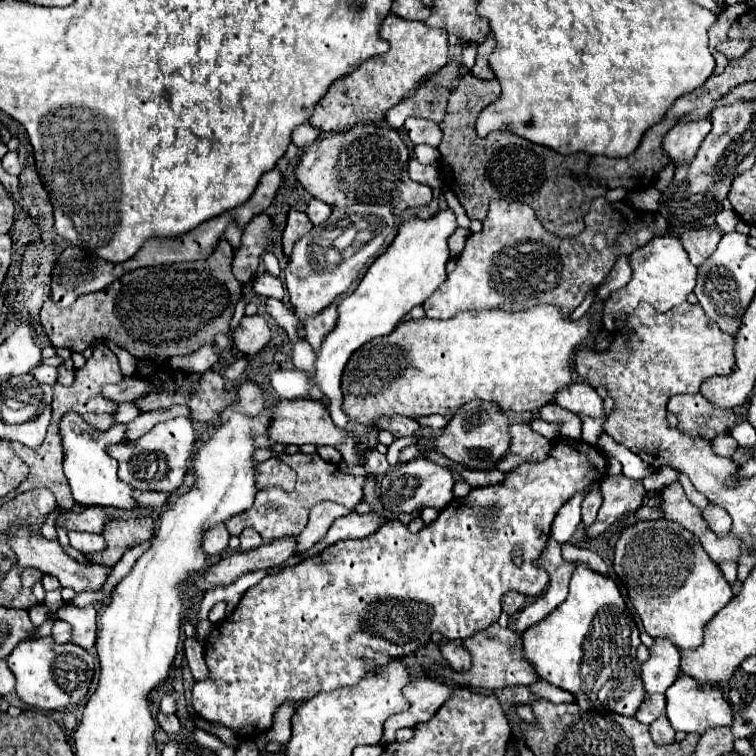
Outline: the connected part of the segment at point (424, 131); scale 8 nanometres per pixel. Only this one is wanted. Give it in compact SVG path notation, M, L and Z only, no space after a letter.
M409 117L409 119L405 121L403 127L405 127L409 139L411 139L415 145L419 145L419 143L427 143L427 145L437 147L439 141L441 141L441 129L439 129L439 125L433 123L433 121Z

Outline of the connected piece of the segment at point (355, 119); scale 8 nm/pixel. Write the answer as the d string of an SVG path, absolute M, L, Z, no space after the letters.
M387 15L381 23L381 37L389 41L391 49L383 55L371 57L347 77L329 87L329 93L315 105L309 119L313 127L323 131L343 131L359 123L381 121L383 115L401 103L409 91L423 85L423 81L437 73L447 63L447 33L417 21L403 21L397 15Z

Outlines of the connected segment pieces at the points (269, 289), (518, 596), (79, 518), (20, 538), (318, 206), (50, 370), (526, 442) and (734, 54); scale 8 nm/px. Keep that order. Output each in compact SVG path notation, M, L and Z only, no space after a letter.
M259 275L253 289L259 293L259 295L265 295L265 297L275 297L275 299L283 299L283 283L273 277L273 275Z
M509 591L509 593L505 593L505 597L503 597L503 611L513 617L513 615L517 615L517 613L525 607L525 603L527 603L527 597L525 597L523 593Z
M85 507L81 513L61 511L57 519L57 527L65 527L67 531L89 531L89 533L103 533L111 515L101 507Z
M13 525L11 537L13 537L13 541L11 541L13 547L11 547L11 549L17 553L17 565L15 565L15 567L5 575L5 579L1 581L1 591L3 591L5 595L9 595L9 597L17 597L17 593L21 593L21 573L23 573L25 567L35 567L35 569L39 569L39 571L43 571L43 573L47 573L47 575L55 575L63 587L71 587L71 589L75 589L75 591L95 591L95 589L99 589L99 587L105 583L107 575L111 573L109 567L101 567L101 565L81 565L81 563L77 563L75 559L71 559L71 557L59 547L57 541L47 541L47 539L43 539L43 537L37 537L37 535L29 533L29 531L27 531L25 527L21 527L21 525Z
M315 197L309 201L309 205L307 205L307 215L309 215L309 219L313 221L313 225L319 225L319 223L323 223L329 215L331 215L331 207L327 207L323 201L317 201Z
M41 363L37 369L31 371L31 375L33 375L39 383L55 385L55 381L57 381L57 377L59 377L59 371L57 371L57 367L49 367L49 365L43 365L43 363Z
M527 423L511 425L509 433L511 433L511 447L497 465L497 469L501 469L503 473L511 473L521 463L537 463L547 459L553 447L553 441L535 433Z
M725 41L725 43L721 43L717 49L719 49L721 53L725 53L727 59L737 59L737 57L741 57L741 53L745 53L749 47L751 47L749 41Z

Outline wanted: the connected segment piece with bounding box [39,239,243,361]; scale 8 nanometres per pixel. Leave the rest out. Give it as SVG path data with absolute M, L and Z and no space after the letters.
M219 241L215 251L203 259L193 263L173 263L159 267L143 267L135 269L109 287L79 297L73 307L57 307L53 299L47 299L41 309L41 325L45 327L49 341L53 347L65 347L73 353L83 353L87 345L87 335L91 331L91 339L109 339L121 349L129 351L139 361L149 359L171 359L177 355L191 355L203 345L213 345L215 335L229 331L229 321L235 313L235 303L241 297L243 285L233 277L231 271L233 249L229 241Z

